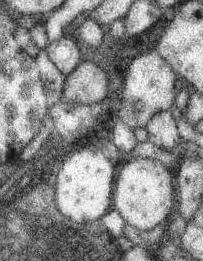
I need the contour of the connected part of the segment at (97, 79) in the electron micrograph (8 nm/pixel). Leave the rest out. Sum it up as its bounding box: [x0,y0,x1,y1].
[60,61,108,105]

